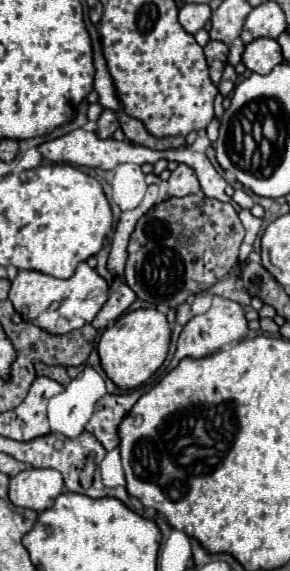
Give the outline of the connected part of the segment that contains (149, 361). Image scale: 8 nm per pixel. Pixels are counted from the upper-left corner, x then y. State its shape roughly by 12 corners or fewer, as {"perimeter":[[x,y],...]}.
{"perimeter":[[157,309],[123,313],[99,339],[105,375],[143,385],[165,361],[171,329]]}

